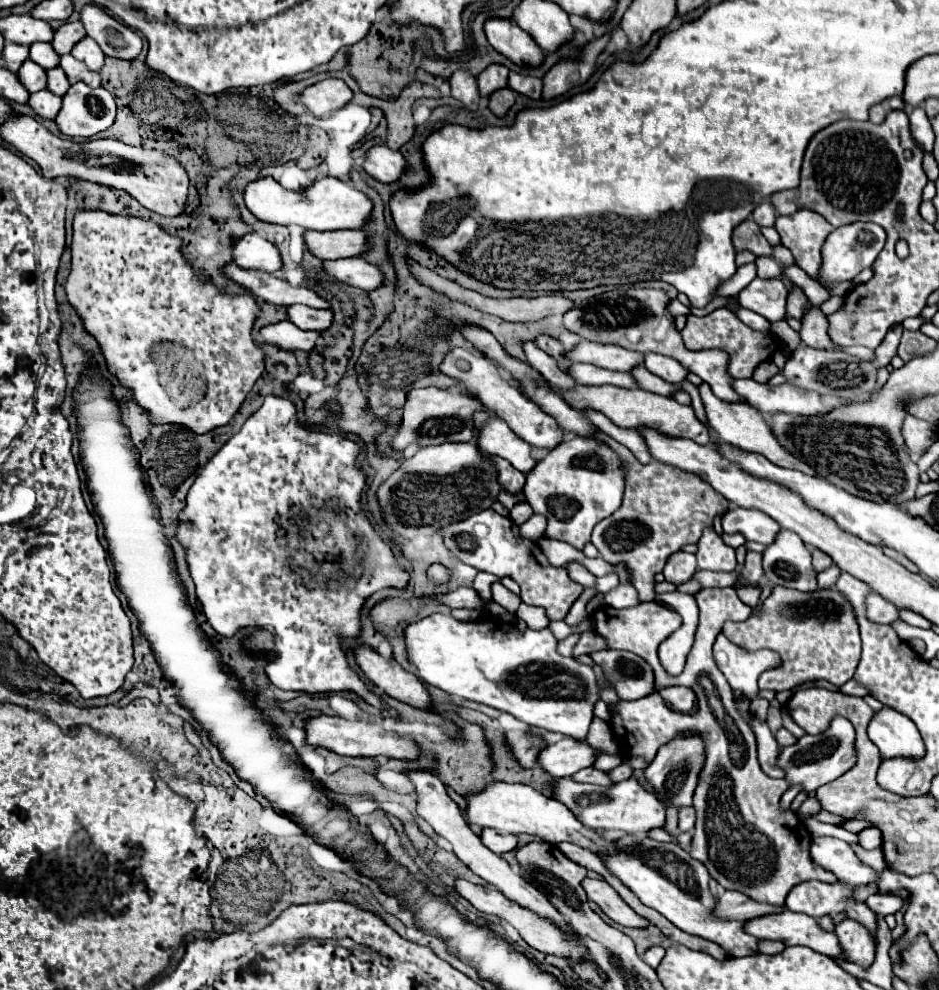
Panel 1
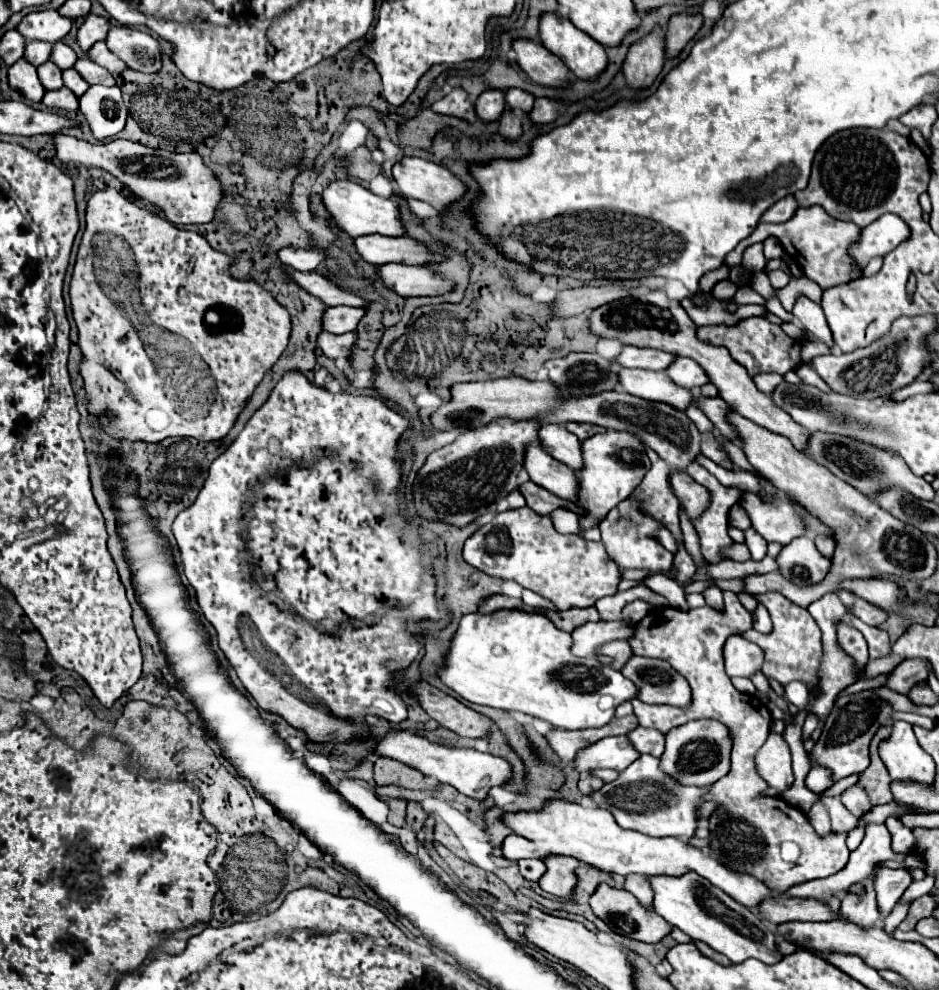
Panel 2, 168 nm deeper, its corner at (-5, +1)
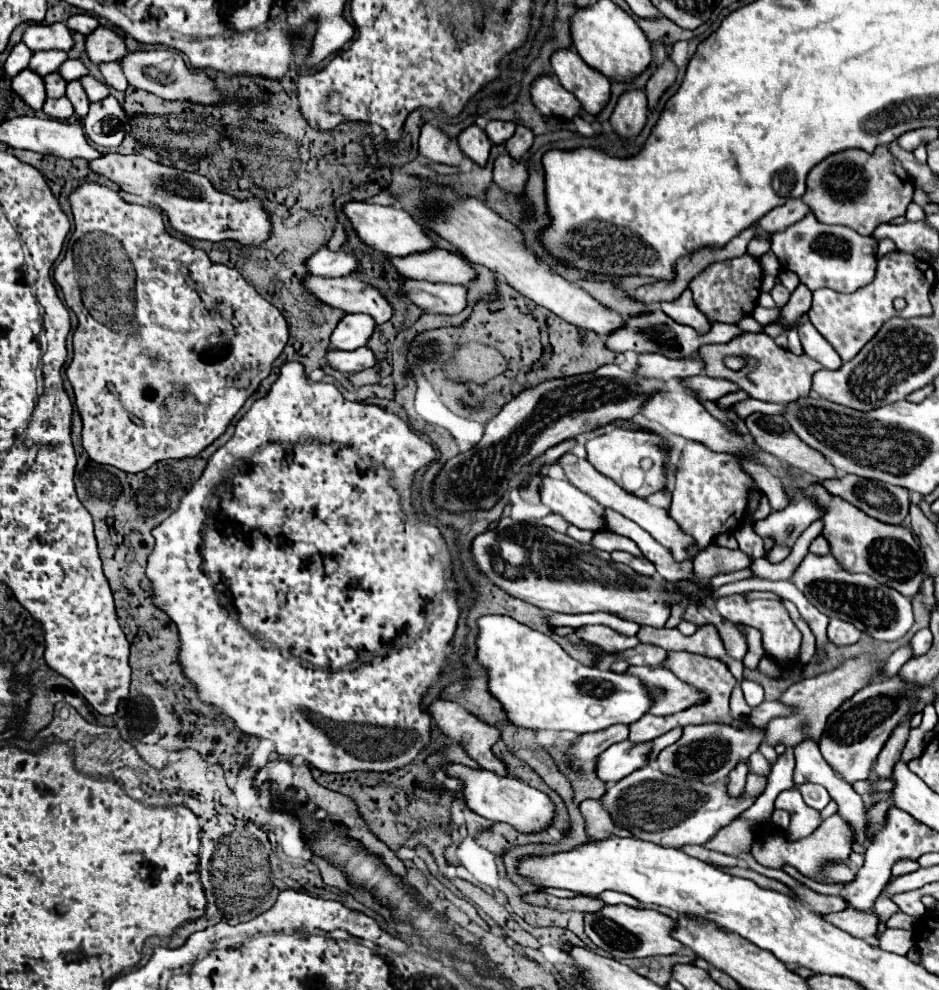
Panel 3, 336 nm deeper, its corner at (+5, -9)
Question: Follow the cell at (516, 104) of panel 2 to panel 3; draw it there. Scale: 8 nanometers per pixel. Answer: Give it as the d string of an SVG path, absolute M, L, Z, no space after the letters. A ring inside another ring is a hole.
M490 120L484 130L486 130L488 138L490 138L494 144L504 144L504 142L514 134L516 124L506 122L506 120Z

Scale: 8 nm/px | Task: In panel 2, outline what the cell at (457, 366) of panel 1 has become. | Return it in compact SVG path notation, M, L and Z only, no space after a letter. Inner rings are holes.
M544 424L540 430L542 448L572 470L582 470L582 444L566 428Z

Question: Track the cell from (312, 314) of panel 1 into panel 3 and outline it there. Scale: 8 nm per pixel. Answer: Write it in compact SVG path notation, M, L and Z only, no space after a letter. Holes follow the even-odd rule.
M346 314L330 336L330 344L338 350L354 350L366 346L376 322L368 314Z

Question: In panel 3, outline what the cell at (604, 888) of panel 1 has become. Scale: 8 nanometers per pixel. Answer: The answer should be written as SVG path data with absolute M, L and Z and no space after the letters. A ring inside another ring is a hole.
M624 904L604 906L596 914L586 914L584 926L586 926L588 938L598 948L610 952L612 958L616 958L616 960L672 954L682 948L682 944L670 936L670 930L674 928L674 920L652 908L632 908L632 906L624 906Z

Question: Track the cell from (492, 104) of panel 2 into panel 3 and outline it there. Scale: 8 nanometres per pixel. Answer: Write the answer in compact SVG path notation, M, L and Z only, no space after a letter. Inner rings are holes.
M472 124L472 126L464 128L464 130L460 132L460 136L458 136L458 144L460 144L462 152L464 152L470 160L474 160L476 164L484 166L484 164L488 162L490 140L488 140L486 132L484 132L480 126Z

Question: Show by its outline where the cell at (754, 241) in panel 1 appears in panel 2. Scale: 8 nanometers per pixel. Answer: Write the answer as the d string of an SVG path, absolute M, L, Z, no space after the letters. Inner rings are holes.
M800 296L800 298L796 300L796 306L794 306L792 314L802 322L804 330L806 330L814 340L824 342L830 350L834 348L834 340L832 340L832 334L830 334L830 328L828 328L828 324L826 324L826 318L824 318L824 314L822 314L820 304L808 300L806 296Z

